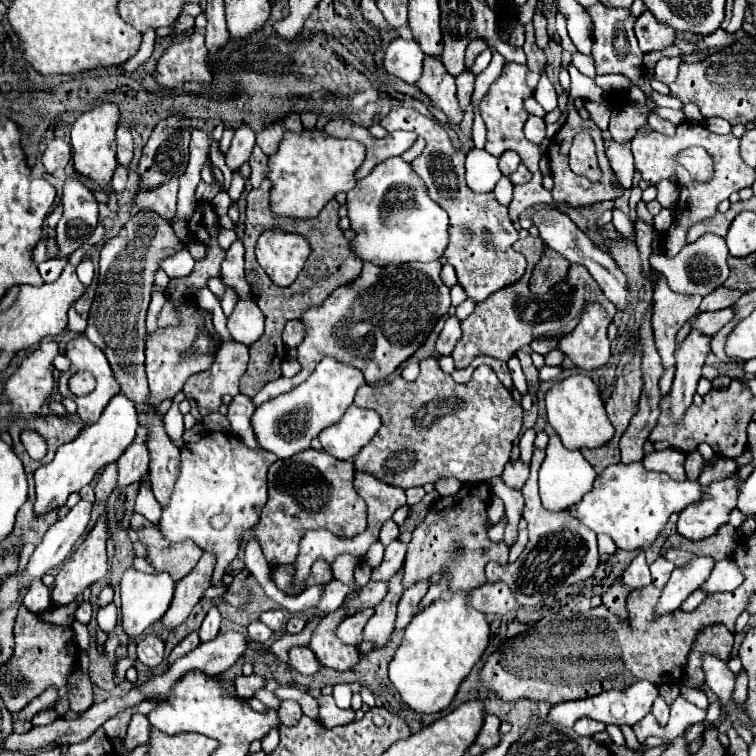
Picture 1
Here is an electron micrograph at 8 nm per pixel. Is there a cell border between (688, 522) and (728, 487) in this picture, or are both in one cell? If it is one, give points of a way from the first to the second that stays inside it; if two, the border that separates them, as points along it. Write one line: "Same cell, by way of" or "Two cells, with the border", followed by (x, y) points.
Same cell, by way of (728, 495)

